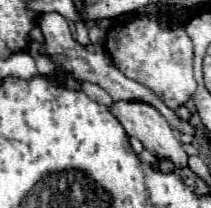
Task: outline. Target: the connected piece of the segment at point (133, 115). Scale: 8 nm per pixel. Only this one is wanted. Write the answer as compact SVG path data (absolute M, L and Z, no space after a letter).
M114 102L110 112L120 120L126 134L136 136L156 158L166 158L174 166L188 166L188 154L156 108L144 102Z

